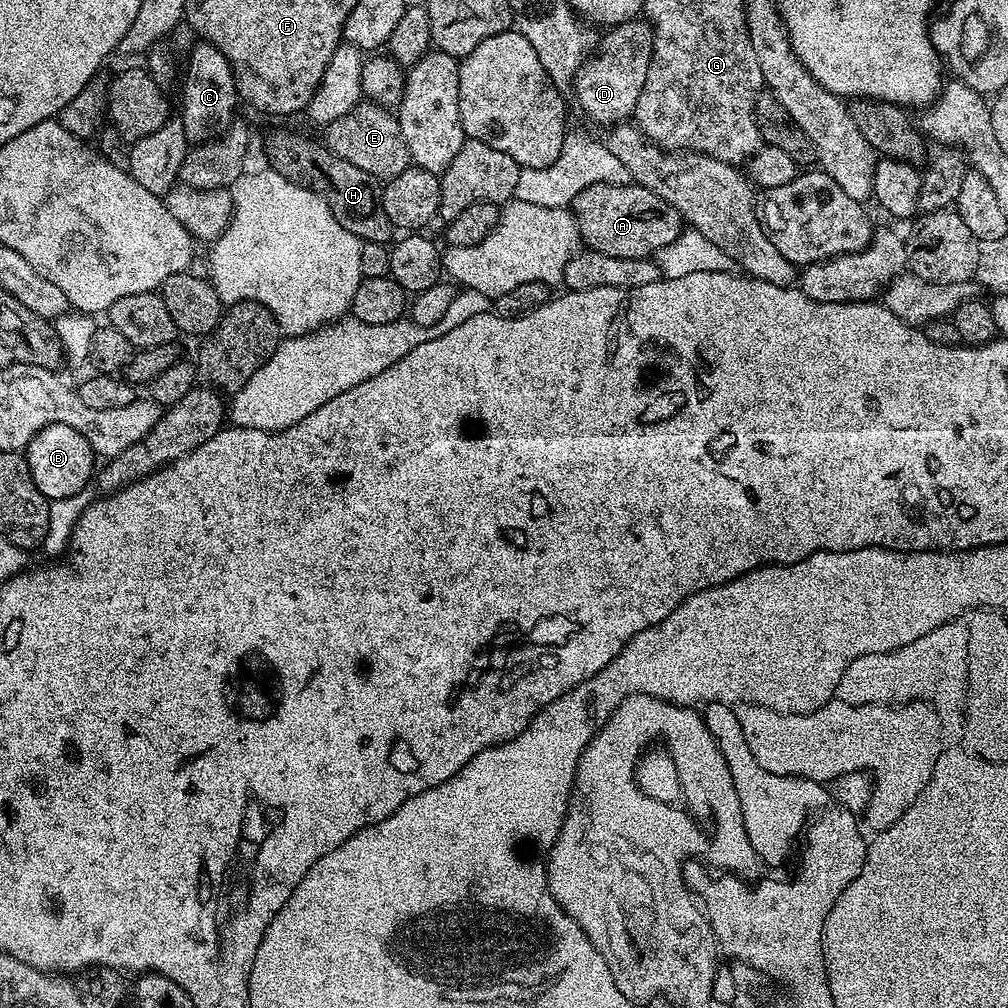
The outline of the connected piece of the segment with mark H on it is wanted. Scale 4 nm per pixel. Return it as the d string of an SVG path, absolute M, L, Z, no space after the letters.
M296 132L270 133L268 160L272 163L269 164L271 171L319 194L330 206L334 218L338 218L342 227L350 230L350 234L354 234L360 241L388 244L393 239L394 225L382 206L381 181L366 174L366 170L358 170L358 166L346 162L346 158L338 158L338 154L329 150L327 144L316 140L299 136Z

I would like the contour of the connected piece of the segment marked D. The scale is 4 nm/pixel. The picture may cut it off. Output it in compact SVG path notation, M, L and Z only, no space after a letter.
M637 18L609 27L605 32L608 33L602 36L599 51L589 55L576 71L574 93L581 110L594 123L615 126L627 121L638 106L638 94L642 94L652 61L652 30L647 19Z

